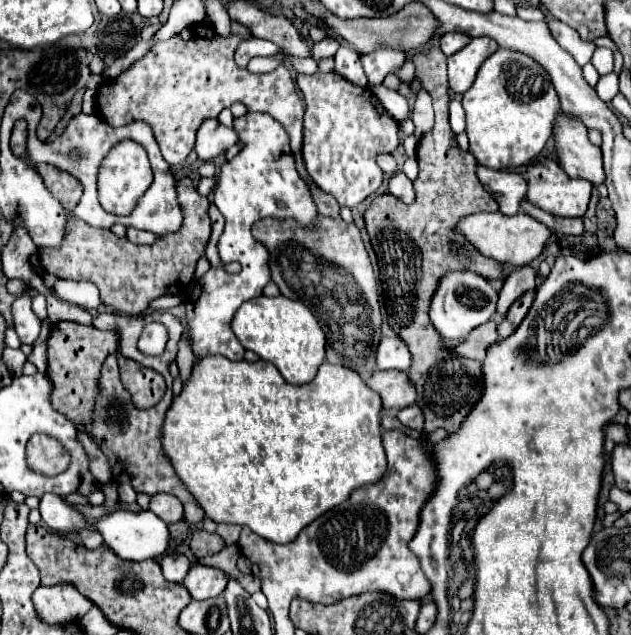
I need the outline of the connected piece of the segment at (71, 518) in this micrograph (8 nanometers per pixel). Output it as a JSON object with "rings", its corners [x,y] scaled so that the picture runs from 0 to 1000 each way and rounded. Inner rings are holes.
{"rings":[[[71,778],[65,784],[65,794],[62,794],[62,806],[65,806],[65,816],[68,822],[87,835],[87,838],[122,838],[135,828],[135,819],[132,813],[116,803],[116,797],[109,791],[103,791],[97,781],[90,778]]]}

